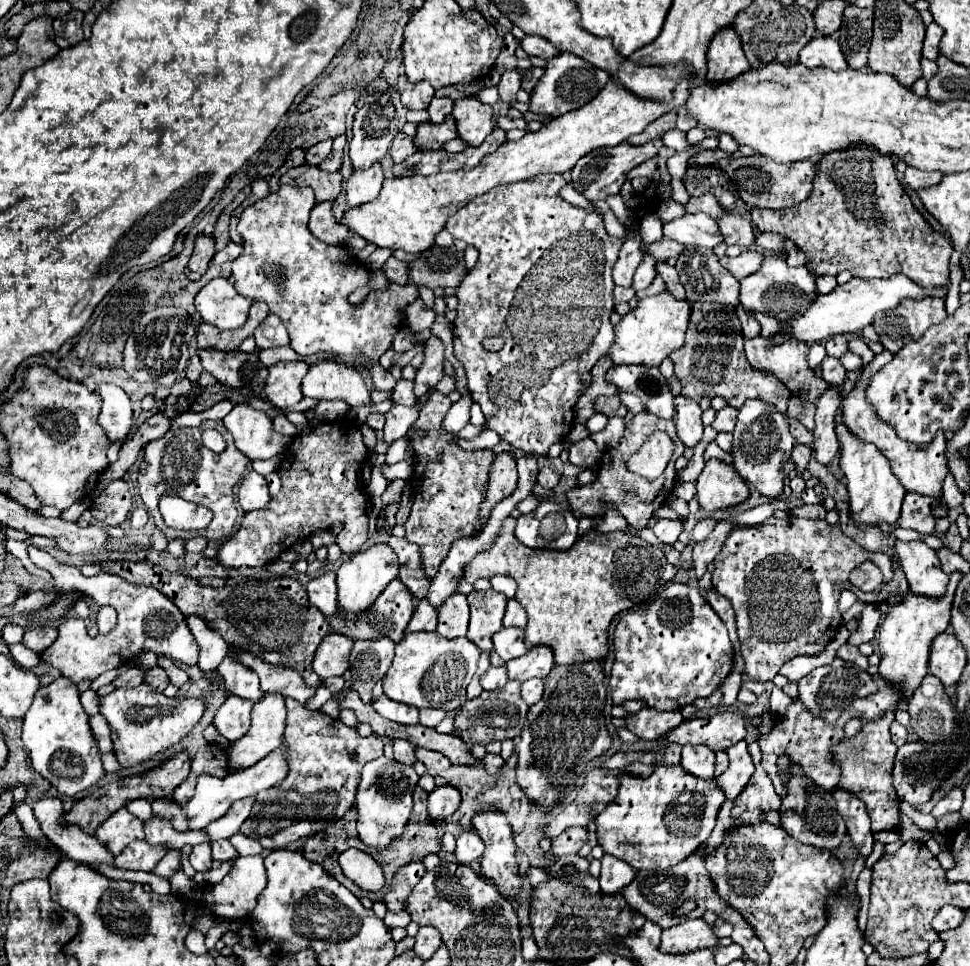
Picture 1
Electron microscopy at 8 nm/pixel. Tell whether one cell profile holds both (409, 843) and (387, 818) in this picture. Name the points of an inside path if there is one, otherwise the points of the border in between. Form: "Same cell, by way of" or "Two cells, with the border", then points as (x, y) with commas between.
Two cells, with the border (369, 852), (371, 850), (381, 851), (389, 849), (397, 839), (400, 839), (405, 834), (405, 829), (409, 824)

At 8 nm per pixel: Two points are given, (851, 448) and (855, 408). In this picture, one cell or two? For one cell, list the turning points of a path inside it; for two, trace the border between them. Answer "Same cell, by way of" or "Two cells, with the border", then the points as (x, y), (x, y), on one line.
Two cells, with the border (841, 411), (843, 425), (850, 431), (850, 434), (853, 434), (859, 441), (874, 445), (875, 449), (879, 450), (879, 453)

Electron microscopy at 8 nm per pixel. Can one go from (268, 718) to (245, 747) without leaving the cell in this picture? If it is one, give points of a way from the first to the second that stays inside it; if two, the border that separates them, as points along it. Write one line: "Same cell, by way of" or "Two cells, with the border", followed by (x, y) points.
Same cell, by way of (262, 736)

